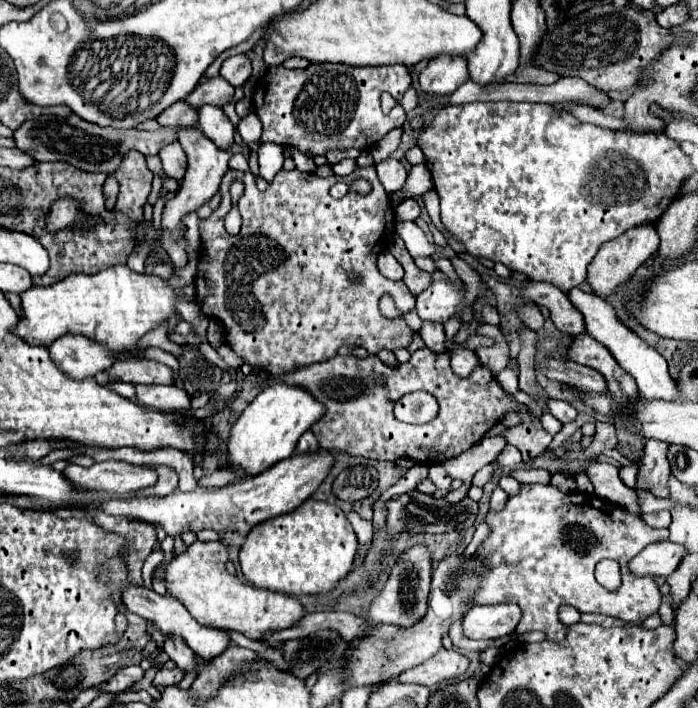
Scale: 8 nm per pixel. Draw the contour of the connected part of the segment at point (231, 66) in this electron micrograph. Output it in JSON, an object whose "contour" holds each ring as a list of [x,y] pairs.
{"contour":[[[247,55],[227,57],[221,65],[221,77],[229,81],[233,87],[241,87],[251,75],[251,61]]]}

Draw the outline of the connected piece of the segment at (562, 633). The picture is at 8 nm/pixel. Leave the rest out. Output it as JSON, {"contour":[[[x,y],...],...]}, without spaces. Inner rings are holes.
{"contour":[[[521,485],[517,495],[511,495],[501,511],[489,511],[485,515],[489,525],[487,539],[477,547],[475,555],[483,559],[487,569],[479,579],[479,587],[473,593],[473,605],[491,603],[517,603],[523,617],[517,625],[517,635],[527,631],[543,631],[549,641],[563,641],[567,637],[567,625],[559,621],[559,609],[563,605],[575,607],[579,613],[603,613],[623,623],[641,625],[649,615],[657,613],[661,605],[661,593],[653,577],[635,577],[627,569],[627,561],[635,557],[645,545],[669,539],[667,529],[651,529],[641,517],[625,511],[619,505],[591,497],[587,493],[561,493],[553,485]],[[601,559],[613,559],[619,563],[623,573],[623,587],[607,591],[595,581],[593,569]]]}

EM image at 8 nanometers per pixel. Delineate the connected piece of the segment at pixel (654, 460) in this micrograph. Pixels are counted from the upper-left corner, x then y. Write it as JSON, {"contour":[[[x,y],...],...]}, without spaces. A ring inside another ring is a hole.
{"contour":[[[647,439],[643,465],[639,467],[635,489],[649,491],[657,499],[665,499],[669,495],[669,487],[667,487],[669,477],[671,477],[671,469],[667,461],[667,443]]]}

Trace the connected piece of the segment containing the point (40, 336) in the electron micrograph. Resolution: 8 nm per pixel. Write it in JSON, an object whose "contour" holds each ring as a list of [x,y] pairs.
{"contour":[[[115,265],[111,269],[99,271],[95,275],[83,275],[83,273],[71,273],[67,279],[61,279],[47,287],[31,287],[21,293],[21,315],[19,323],[15,325],[13,333],[19,337],[25,337],[33,345],[45,345],[49,347],[55,339],[67,335],[67,333],[79,333],[85,335],[97,343],[109,345],[109,349],[123,351],[135,347],[135,343],[151,329],[161,325],[165,319],[171,319],[175,313],[175,293],[167,285],[165,279],[155,275],[139,275],[131,271],[127,265]]]}

